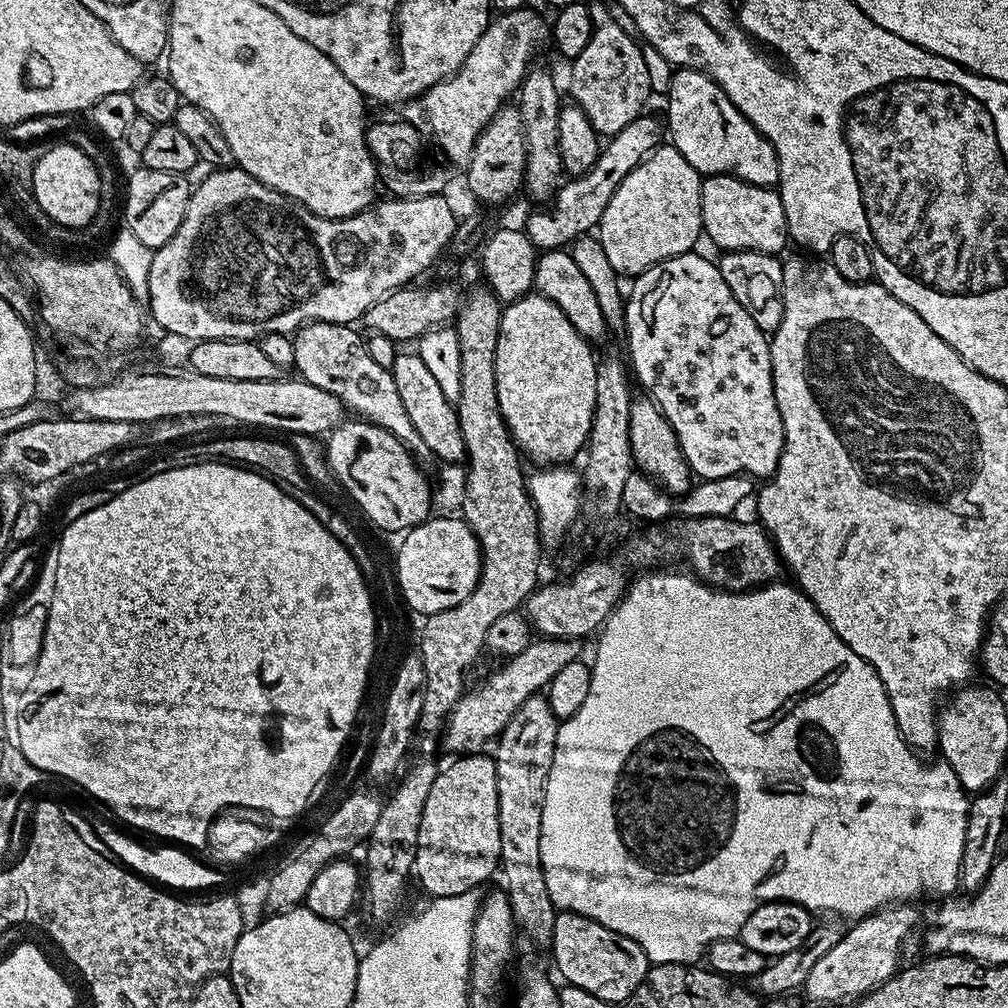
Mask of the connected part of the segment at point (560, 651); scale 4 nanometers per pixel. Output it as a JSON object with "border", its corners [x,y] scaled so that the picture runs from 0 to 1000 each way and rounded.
{"border":[[[532,633],[526,641],[522,641],[522,645],[518,645],[518,649],[503,652],[489,671],[482,672],[473,683],[465,682],[448,702],[438,727],[439,741],[441,738],[448,748],[479,747],[483,743],[480,741],[484,737],[485,741],[495,731],[502,716],[506,716],[522,692],[543,684],[554,665],[559,665],[573,654],[575,642],[577,639],[574,635]]]}

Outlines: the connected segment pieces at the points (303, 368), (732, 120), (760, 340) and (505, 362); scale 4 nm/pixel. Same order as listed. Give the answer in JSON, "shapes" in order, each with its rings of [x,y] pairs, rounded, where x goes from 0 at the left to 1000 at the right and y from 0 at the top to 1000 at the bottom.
{"shapes":[[[[319,319],[306,321],[293,330],[292,343],[293,368],[297,376],[315,383],[315,387],[323,387],[334,393],[341,400],[342,406],[349,405],[354,414],[364,420],[373,421],[383,426],[391,435],[400,438],[410,452],[417,454],[425,448],[423,438],[415,433],[415,427],[407,419],[403,411],[403,403],[399,403],[399,395],[395,395],[395,387],[391,384],[391,375],[386,366],[375,363],[371,355],[367,355],[364,340],[352,329],[352,324],[344,321],[328,321]]],[[[688,67],[668,70],[661,98],[661,131],[666,146],[672,147],[695,176],[731,175],[736,181],[757,187],[773,184],[774,162],[768,145],[699,71]]],[[[685,249],[680,254],[670,254],[664,258],[658,258],[645,268],[641,268],[636,274],[626,279],[627,291],[624,289],[619,304],[619,329],[623,333],[623,353],[625,369],[630,380],[644,385],[646,396],[650,397],[655,405],[655,410],[665,419],[669,431],[675,439],[677,450],[688,469],[695,477],[708,478],[712,474],[721,472],[745,472],[747,474],[761,474],[770,469],[770,463],[774,457],[774,451],[778,445],[778,428],[776,427],[776,415],[772,411],[772,399],[768,399],[768,375],[766,374],[766,360],[764,359],[764,337],[758,328],[740,312],[736,300],[724,292],[724,284],[716,277],[713,265],[706,262],[698,254],[690,254],[689,249]]],[[[525,292],[511,298],[510,301],[503,303],[496,311],[496,322],[494,323],[494,343],[492,344],[492,378],[494,379],[494,403],[496,410],[500,416],[500,422],[504,424],[504,430],[508,432],[512,438],[512,443],[516,445],[521,453],[524,452],[532,459],[532,462],[560,462],[567,456],[571,451],[576,451],[577,445],[583,439],[583,432],[587,426],[587,416],[589,415],[589,403],[591,402],[591,392],[589,391],[589,379],[591,378],[591,358],[592,350],[587,350],[588,342],[577,335],[577,331],[573,331],[573,327],[569,327],[569,323],[565,323],[565,315],[562,315],[562,312],[558,312],[558,308],[554,308],[554,304],[550,304],[550,300],[546,300],[542,295],[535,292]]]]}

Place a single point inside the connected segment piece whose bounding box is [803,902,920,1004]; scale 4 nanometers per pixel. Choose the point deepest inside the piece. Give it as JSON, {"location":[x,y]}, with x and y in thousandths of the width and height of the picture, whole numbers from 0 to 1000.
{"location":[861,947]}

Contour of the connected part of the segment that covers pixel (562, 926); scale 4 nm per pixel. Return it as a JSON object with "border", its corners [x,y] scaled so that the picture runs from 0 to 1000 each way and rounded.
{"border":[[[553,904],[547,940],[548,952],[563,975],[577,978],[577,982],[585,982],[585,986],[601,990],[601,994],[609,994],[613,998],[618,997],[629,982],[633,982],[645,959],[643,947],[633,935],[572,905]]]}

